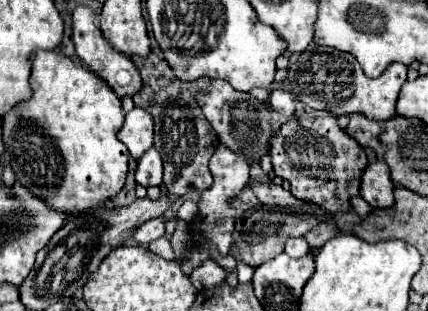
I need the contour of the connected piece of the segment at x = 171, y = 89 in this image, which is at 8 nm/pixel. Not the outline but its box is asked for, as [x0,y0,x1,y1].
[132,52,218,196]

